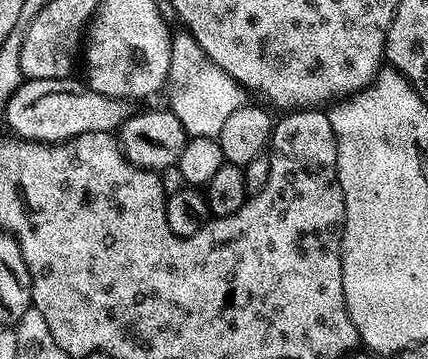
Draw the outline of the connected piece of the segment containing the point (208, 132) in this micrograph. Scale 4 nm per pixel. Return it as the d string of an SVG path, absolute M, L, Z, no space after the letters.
M177 31L172 38L171 60L168 81L165 83L165 96L168 109L178 117L189 137L219 137L227 117L245 103L246 94L224 69L218 68L203 52L201 45L191 33Z

